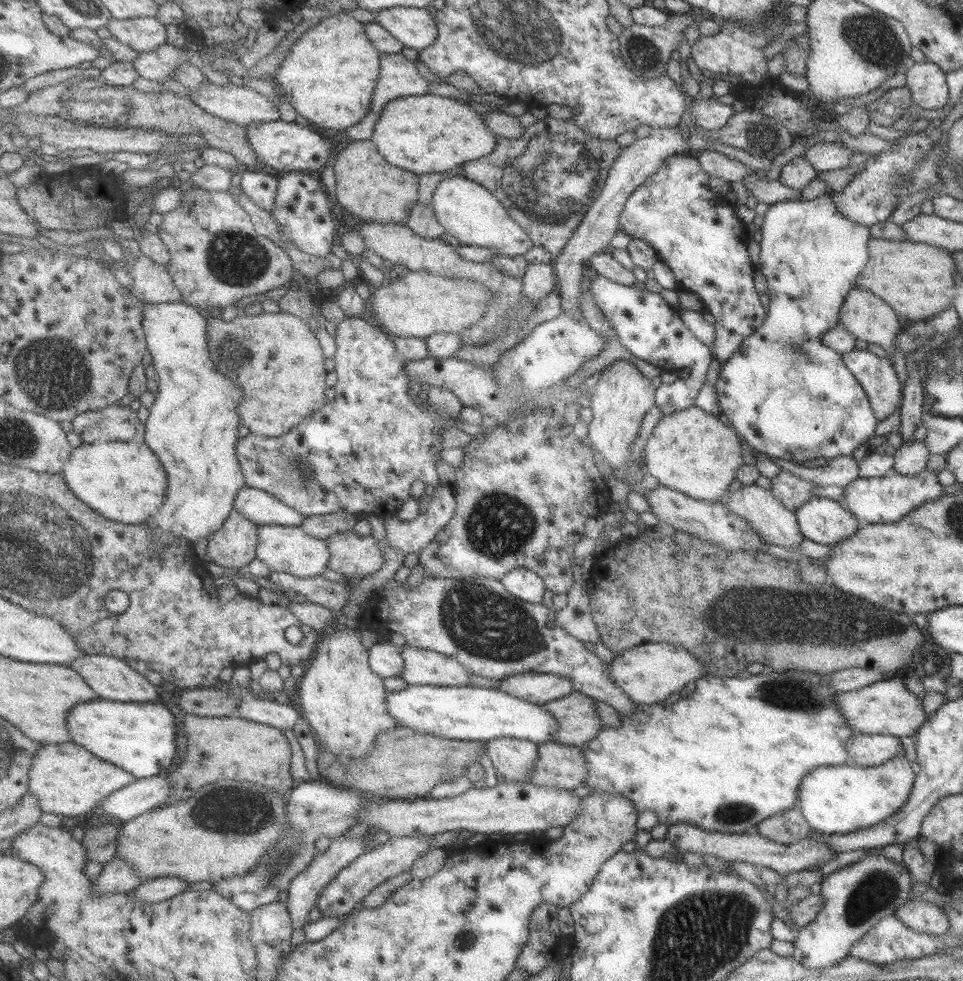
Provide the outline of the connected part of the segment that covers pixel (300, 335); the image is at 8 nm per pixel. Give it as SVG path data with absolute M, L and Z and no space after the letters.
M283 310L278 313L266 313L262 312L259 315L243 315L239 313L232 321L222 320L217 317L209 317L209 333L208 333L208 345L209 352L215 363L215 368L221 372L221 374L227 374L235 384L239 384L244 390L243 404L239 406L240 419L245 427L250 429L251 433L257 433L266 437L280 437L287 434L294 426L297 426L301 421L306 420L307 416L313 416L315 411L321 410L321 404L327 404L327 396L325 396L325 386L327 386L327 370L325 370L325 358L324 348L317 338L317 335L311 331L311 327L307 321L299 316L295 316L289 312Z

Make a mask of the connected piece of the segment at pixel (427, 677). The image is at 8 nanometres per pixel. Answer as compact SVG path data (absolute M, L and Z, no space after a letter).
M403 645L405 671L402 679L409 685L467 686L472 673L455 657L447 657L419 647Z

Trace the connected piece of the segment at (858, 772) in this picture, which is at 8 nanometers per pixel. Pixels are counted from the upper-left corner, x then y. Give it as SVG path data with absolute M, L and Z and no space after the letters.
M905 754L895 755L879 766L819 765L800 778L797 807L805 822L819 834L843 834L873 826L891 816L907 802L913 781L914 774Z

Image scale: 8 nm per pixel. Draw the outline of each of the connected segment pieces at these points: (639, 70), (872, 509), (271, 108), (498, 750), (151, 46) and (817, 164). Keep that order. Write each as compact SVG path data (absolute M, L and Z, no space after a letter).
M669 13L668 19L661 26L646 27L633 23L618 34L619 58L623 60L625 68L643 78L651 80L665 76L665 64L670 59L671 52L679 46L683 31L698 19L690 13Z
M926 468L913 476L897 473L871 478L858 476L842 487L843 500L840 503L849 514L855 517L859 526L867 523L893 523L898 522L911 509L921 506L922 502L941 496L942 488L943 486L937 482L937 475Z
M231 83L223 87L217 86L217 84L203 84L199 90L186 89L185 92L187 91L193 102L203 110L245 128L251 126L253 122L273 122L281 118L278 106L275 107L269 98L251 88L235 86Z
M501 737L486 742L486 754L495 769L509 781L530 782L530 772L539 758L539 745L522 738Z
M113 17L107 28L112 38L116 38L139 54L153 52L159 46L167 44L167 30L157 17L137 17L125 20Z
M815 143L806 148L801 156L813 170L820 173L823 170L844 168L853 154L855 152L847 149L843 143Z

